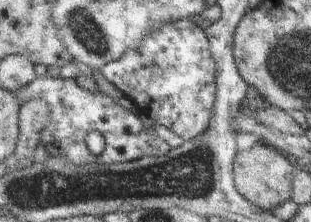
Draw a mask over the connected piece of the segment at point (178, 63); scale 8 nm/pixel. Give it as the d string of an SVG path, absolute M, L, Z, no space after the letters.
M184 19L161 25L157 33L149 33L149 37L145 37L141 49L133 49L132 52L125 53L125 57L121 57L119 61L111 61L100 73L121 90L141 114L172 130L184 142L201 137L205 129L209 129L209 121L212 120L213 107L217 101L217 63L213 61L212 45L204 27L199 27L193 21Z

